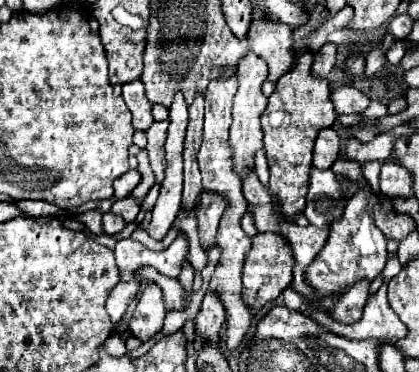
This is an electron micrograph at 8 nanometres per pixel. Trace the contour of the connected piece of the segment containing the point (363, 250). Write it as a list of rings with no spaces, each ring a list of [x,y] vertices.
[[[366,184],[348,200],[340,222],[330,226],[326,248],[322,248],[314,264],[306,268],[306,280],[310,280],[318,296],[326,296],[330,292],[346,292],[348,284],[354,284],[354,280],[374,280],[382,272],[386,264],[386,236],[374,224],[372,216],[372,210],[378,202],[378,196],[372,194]]]

